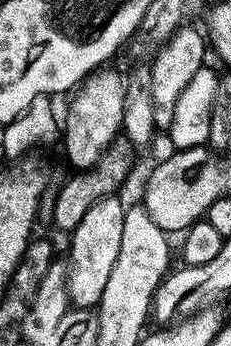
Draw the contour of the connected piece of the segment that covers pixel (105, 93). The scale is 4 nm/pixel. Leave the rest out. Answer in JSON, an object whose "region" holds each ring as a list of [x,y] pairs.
{"region":[[[102,76],[91,77],[77,91],[78,99],[66,118],[66,158],[78,172],[89,172],[98,165],[106,151],[117,143],[114,141],[120,138],[125,124],[125,81],[122,78],[98,77]]]}

